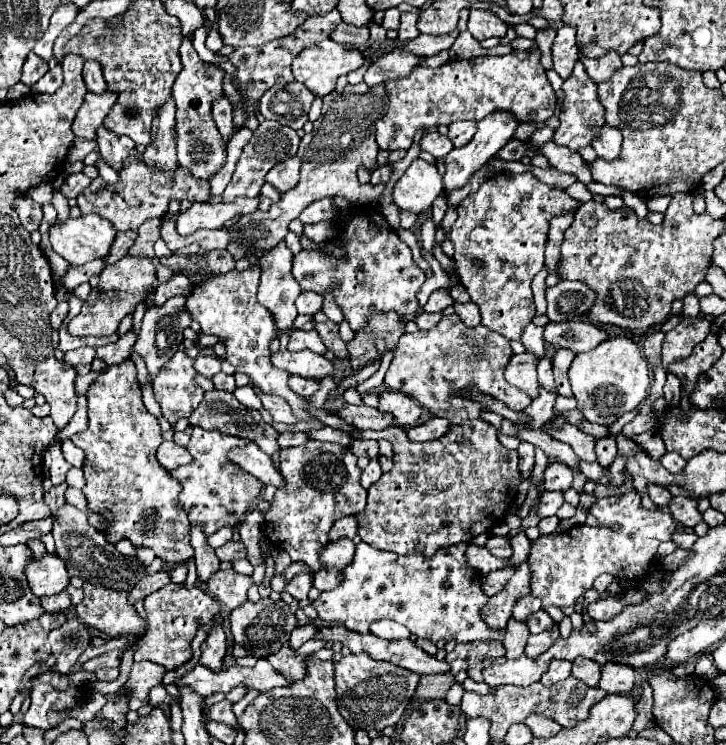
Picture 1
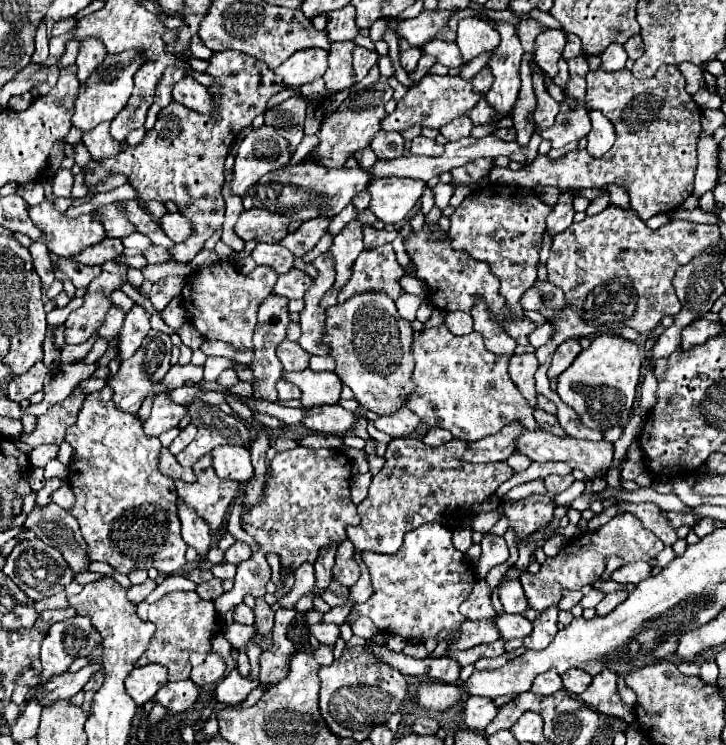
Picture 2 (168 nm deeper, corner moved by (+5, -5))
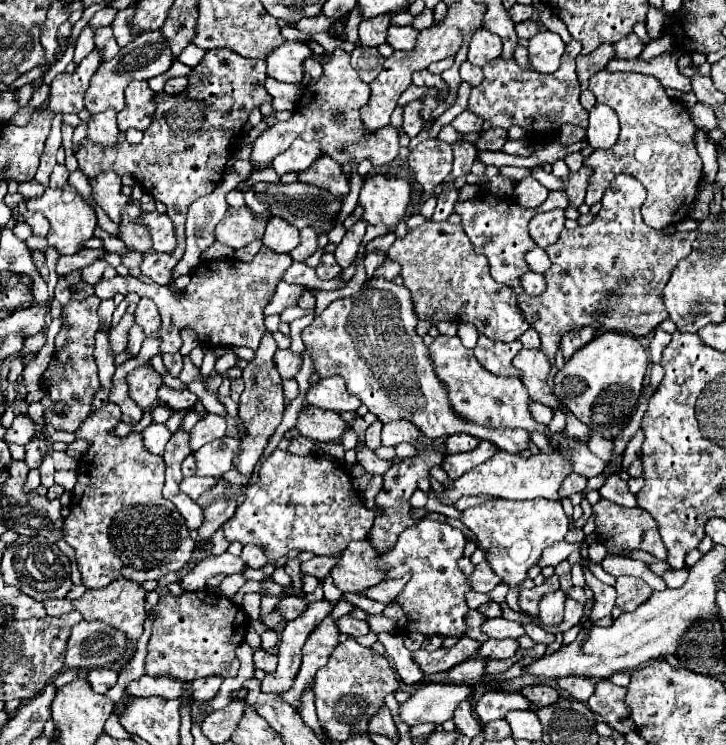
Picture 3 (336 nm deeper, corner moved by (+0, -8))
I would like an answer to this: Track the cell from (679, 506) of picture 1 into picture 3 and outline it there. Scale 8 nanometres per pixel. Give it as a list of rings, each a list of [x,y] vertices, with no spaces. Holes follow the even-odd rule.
[[[600,499],[598,503],[592,505],[592,515],[596,521],[596,529],[594,529],[596,541],[606,547],[608,555],[626,555],[634,549],[642,549],[642,551],[652,553],[658,559],[666,559],[666,549],[664,549],[664,543],[660,539],[658,525],[646,509],[640,509],[640,507],[628,509],[628,507],[612,505],[612,501]]]

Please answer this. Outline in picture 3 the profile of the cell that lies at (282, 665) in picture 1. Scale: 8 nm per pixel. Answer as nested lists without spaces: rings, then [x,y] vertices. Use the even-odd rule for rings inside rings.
[[[254,651],[254,665],[266,673],[274,673],[276,669],[276,655],[266,651]]]

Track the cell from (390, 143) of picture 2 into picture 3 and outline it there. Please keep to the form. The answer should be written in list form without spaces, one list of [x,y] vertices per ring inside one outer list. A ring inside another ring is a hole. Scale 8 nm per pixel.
[[[336,47],[334,53],[324,53],[324,57],[328,57],[328,61],[322,65],[324,71],[320,79],[304,87],[306,91],[302,93],[298,107],[294,109],[288,121],[278,121],[274,127],[266,129],[260,137],[256,137],[250,159],[258,163],[270,161],[278,153],[288,149],[288,145],[298,137],[306,142],[319,141],[321,152],[328,157],[334,157],[334,161],[338,161],[340,165],[360,163],[364,159],[370,159],[374,167],[382,167],[392,163],[398,157],[398,151],[400,151],[398,133],[392,125],[386,125],[374,133],[362,125],[360,107],[368,103],[370,87],[360,79],[356,69],[352,69],[350,53]]]

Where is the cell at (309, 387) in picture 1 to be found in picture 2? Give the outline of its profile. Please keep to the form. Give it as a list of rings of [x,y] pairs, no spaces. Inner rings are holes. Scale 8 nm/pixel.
[[[279,380],[277,382],[277,392],[279,392],[279,400],[293,400],[293,398],[301,398],[301,390],[297,386],[291,386],[289,382]]]

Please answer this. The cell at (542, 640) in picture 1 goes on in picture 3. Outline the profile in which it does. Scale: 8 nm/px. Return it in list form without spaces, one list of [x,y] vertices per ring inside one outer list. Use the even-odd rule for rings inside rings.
[[[552,591],[552,593],[546,593],[542,599],[540,599],[540,623],[544,627],[556,627],[560,625],[562,621],[562,615],[564,615],[564,601],[566,601],[566,593],[564,591]]]

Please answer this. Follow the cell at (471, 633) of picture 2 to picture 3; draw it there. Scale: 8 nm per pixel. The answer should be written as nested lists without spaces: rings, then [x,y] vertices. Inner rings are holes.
[[[462,635],[460,641],[458,641],[454,647],[450,647],[450,649],[440,647],[440,649],[436,649],[436,651],[432,651],[432,653],[426,651],[426,649],[414,651],[414,653],[412,653],[412,661],[416,661],[416,663],[420,665],[422,673],[432,675],[432,673],[448,671],[448,669],[452,669],[454,665],[466,661],[468,655],[472,655],[478,647],[480,647],[480,643],[476,643],[476,641],[472,641],[470,637]]]

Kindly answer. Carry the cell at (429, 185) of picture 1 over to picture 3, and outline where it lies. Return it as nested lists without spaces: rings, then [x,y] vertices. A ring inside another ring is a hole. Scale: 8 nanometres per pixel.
[[[368,175],[360,189],[358,205],[364,209],[362,221],[368,225],[398,225],[410,205],[410,183],[402,177]]]

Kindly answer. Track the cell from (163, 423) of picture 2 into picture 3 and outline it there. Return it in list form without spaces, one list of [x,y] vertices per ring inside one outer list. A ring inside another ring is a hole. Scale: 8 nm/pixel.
[[[152,423],[142,431],[142,439],[144,439],[144,447],[146,451],[154,453],[154,455],[164,455],[164,447],[170,439],[170,431],[166,429],[164,423]]]

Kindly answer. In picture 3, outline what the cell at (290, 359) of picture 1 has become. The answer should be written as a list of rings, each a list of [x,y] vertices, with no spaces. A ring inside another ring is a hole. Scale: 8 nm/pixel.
[[[328,377],[312,385],[306,393],[306,399],[310,405],[316,405],[320,409],[332,409],[336,413],[342,411],[356,411],[362,401],[346,391],[342,377]]]

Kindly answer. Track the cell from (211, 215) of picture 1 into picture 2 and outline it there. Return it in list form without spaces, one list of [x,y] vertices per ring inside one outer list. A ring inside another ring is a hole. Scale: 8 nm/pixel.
[[[167,212],[167,214],[159,220],[159,224],[163,226],[165,234],[167,234],[173,242],[185,242],[185,240],[193,234],[193,224],[191,224],[191,220],[189,220],[187,216],[183,216],[181,212],[175,212],[175,214]]]

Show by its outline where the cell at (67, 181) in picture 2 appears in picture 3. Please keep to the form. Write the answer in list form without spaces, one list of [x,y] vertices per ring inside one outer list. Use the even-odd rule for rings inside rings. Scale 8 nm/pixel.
[[[56,165],[52,175],[50,175],[50,187],[58,187],[58,185],[66,185],[68,183],[68,169],[66,165]]]

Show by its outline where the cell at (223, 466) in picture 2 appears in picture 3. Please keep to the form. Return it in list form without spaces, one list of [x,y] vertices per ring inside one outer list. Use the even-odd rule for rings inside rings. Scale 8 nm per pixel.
[[[222,437],[204,445],[202,449],[194,451],[196,475],[220,477],[232,469],[232,457],[236,457],[236,453],[240,453],[240,441],[232,437]]]

